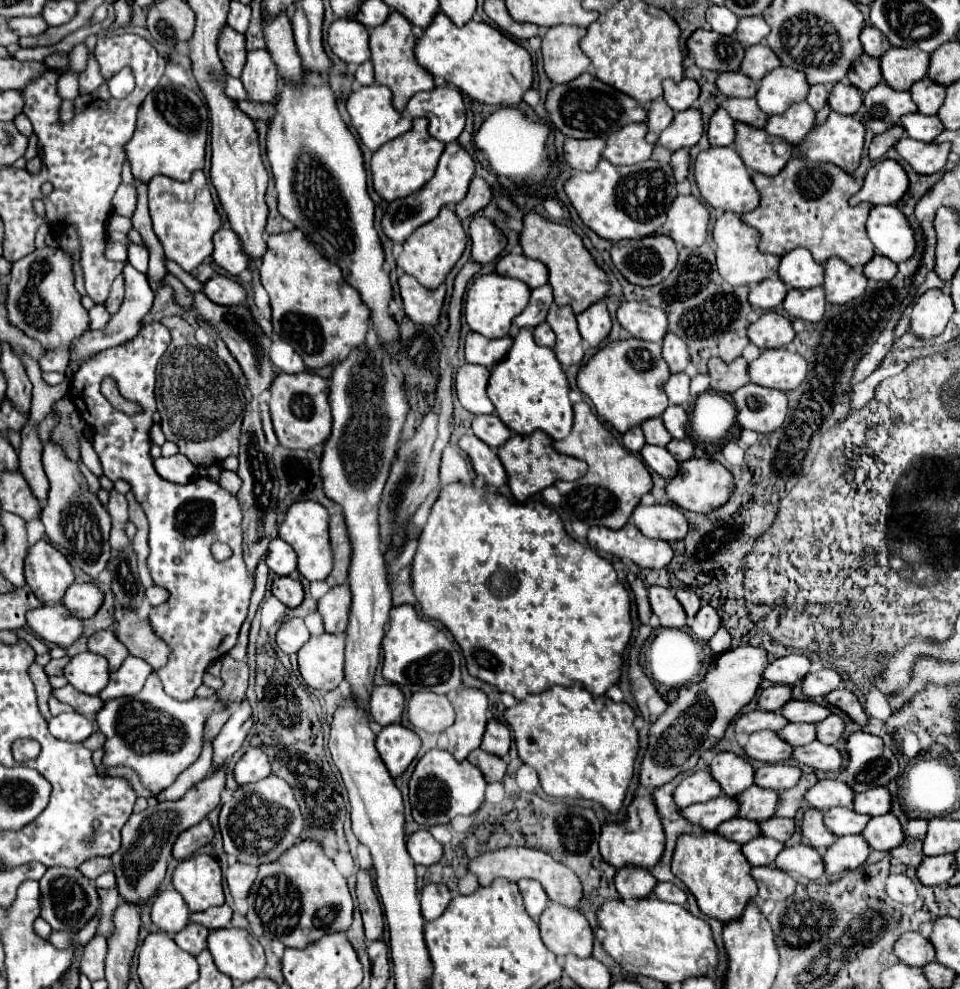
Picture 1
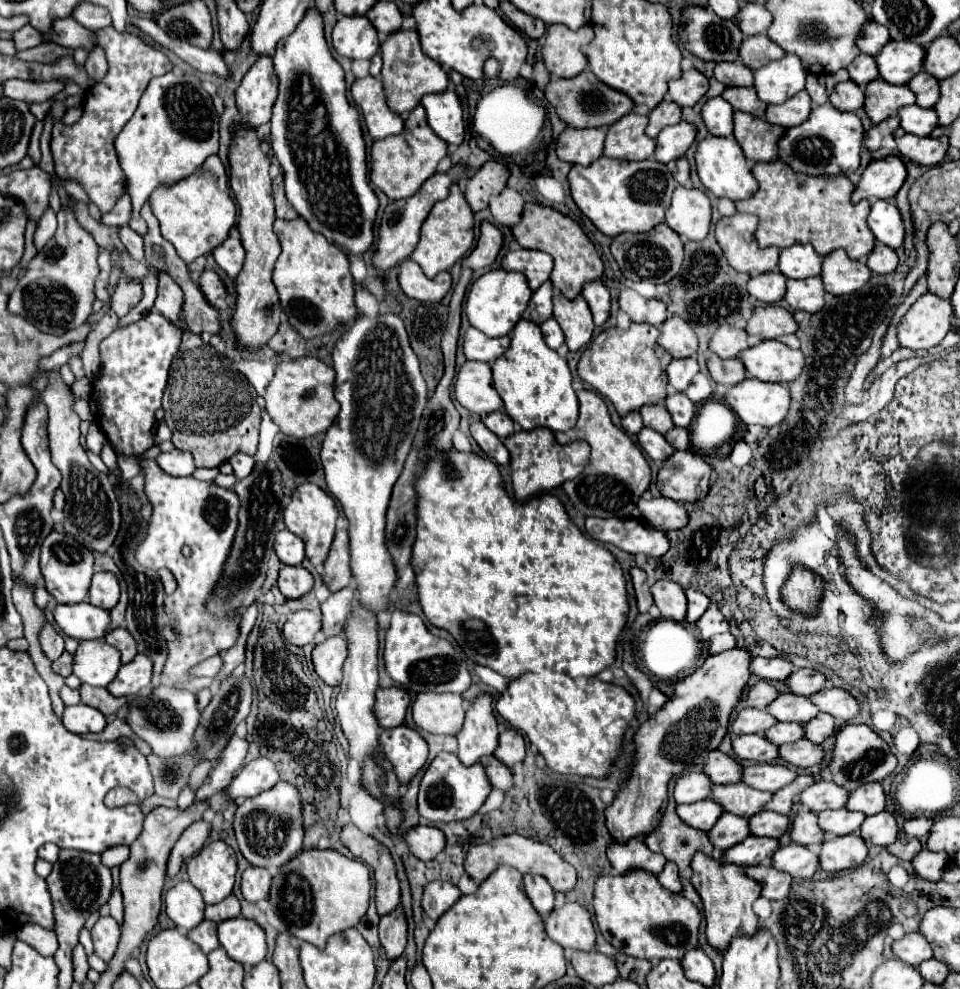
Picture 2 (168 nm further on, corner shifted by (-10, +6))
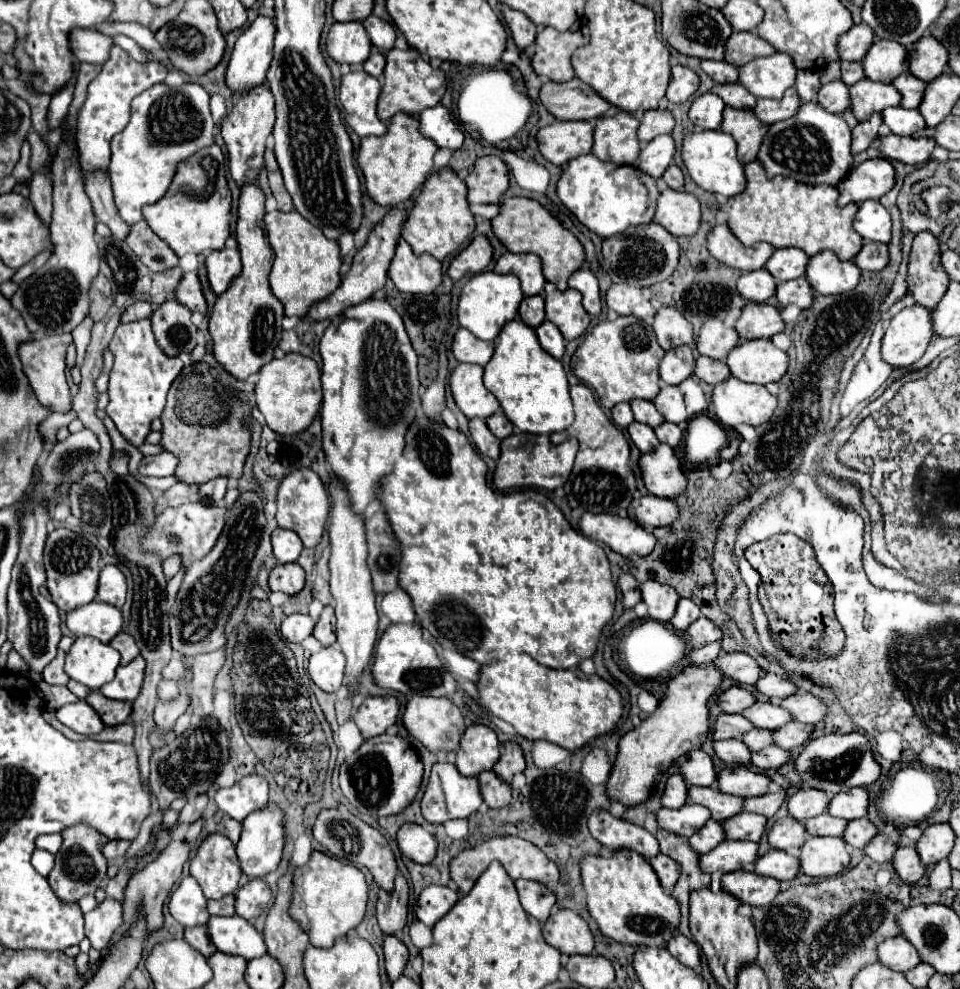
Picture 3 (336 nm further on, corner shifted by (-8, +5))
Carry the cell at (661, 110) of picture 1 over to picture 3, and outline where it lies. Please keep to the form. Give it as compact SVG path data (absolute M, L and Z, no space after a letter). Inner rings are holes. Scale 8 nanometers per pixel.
M646 110L638 126L640 142L650 142L660 134L670 134L674 128L674 118L668 110Z

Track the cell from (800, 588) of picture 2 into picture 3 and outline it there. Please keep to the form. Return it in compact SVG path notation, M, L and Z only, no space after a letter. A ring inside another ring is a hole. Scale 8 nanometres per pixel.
M786 532L748 546L744 556L762 578L762 586L772 608L766 616L774 642L800 658L820 660L822 656L838 656L846 634L836 622L834 592L830 580L814 558L814 548L796 534Z

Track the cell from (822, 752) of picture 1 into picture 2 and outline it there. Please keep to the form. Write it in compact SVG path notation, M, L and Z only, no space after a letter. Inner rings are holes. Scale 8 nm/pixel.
M800 739L796 743L780 745L780 757L796 767L816 767L822 765L826 753L822 745L816 745L808 739Z

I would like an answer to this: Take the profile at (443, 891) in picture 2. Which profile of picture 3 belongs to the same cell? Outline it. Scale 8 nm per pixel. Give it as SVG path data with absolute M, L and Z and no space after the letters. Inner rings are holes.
M432 884L422 890L418 898L416 916L426 926L434 926L456 904L456 900L458 900L458 892L450 890L448 886Z

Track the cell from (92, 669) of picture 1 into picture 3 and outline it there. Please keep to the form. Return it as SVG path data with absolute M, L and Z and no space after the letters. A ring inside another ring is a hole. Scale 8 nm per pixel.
M80 636L66 652L66 674L90 686L92 690L100 690L106 682L114 678L114 670L120 664L120 654L110 646L92 636Z

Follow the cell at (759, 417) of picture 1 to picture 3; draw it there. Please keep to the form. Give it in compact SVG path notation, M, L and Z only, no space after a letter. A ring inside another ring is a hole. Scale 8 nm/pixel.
M730 376L712 390L716 418L726 426L750 424L760 426L776 410L776 396L760 384L746 384Z

